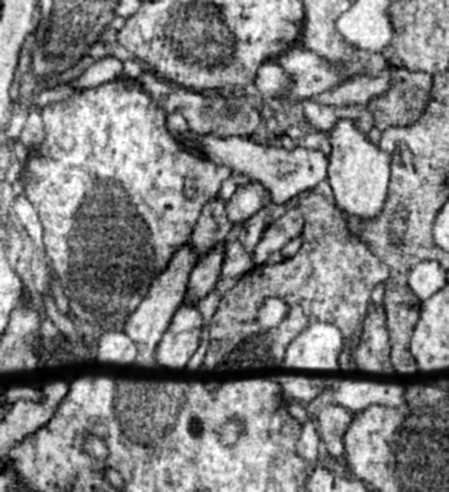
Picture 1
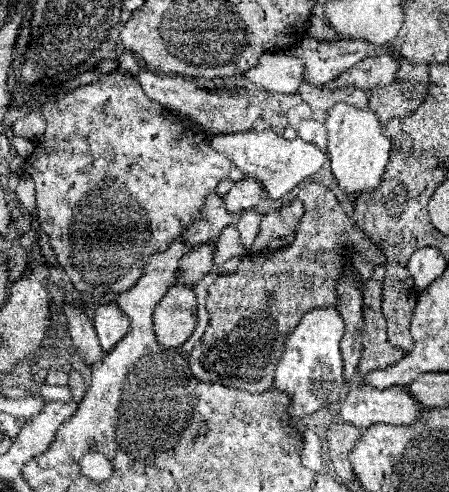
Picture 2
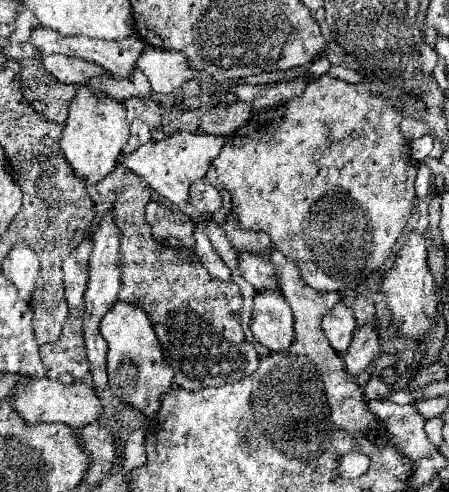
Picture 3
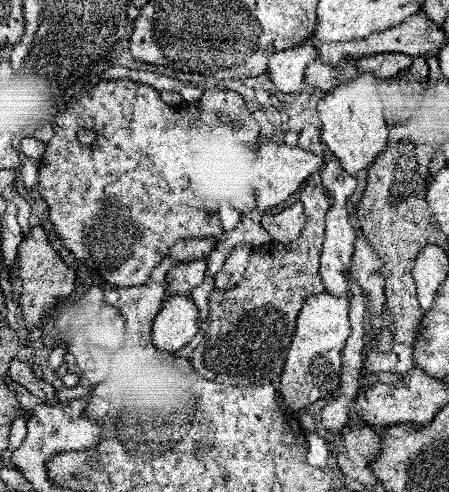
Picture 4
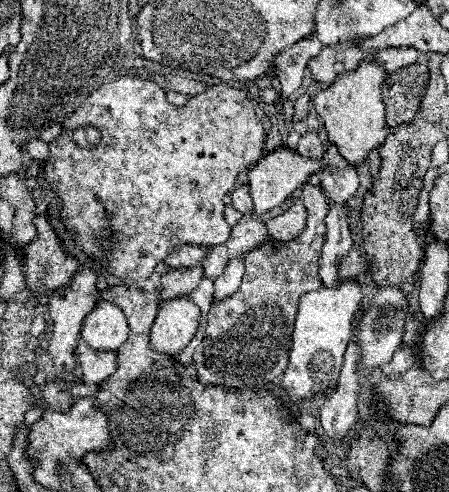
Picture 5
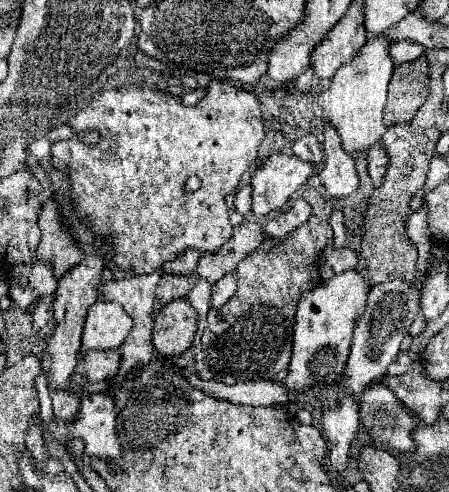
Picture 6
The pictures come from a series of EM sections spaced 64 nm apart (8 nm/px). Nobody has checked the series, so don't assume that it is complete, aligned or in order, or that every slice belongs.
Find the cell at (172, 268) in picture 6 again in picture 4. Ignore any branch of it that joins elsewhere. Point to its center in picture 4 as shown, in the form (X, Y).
(188, 250)

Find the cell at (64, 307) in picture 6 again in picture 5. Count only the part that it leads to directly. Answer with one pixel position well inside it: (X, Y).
(69, 307)

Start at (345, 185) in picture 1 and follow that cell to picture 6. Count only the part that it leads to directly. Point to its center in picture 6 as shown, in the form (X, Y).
(355, 103)

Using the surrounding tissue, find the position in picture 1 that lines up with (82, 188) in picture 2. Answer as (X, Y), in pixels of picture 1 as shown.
(83, 201)

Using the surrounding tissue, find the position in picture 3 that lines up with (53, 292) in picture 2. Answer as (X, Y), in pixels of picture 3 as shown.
(395, 292)

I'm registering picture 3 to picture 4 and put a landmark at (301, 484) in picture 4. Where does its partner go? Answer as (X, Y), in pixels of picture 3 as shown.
(147, 484)

